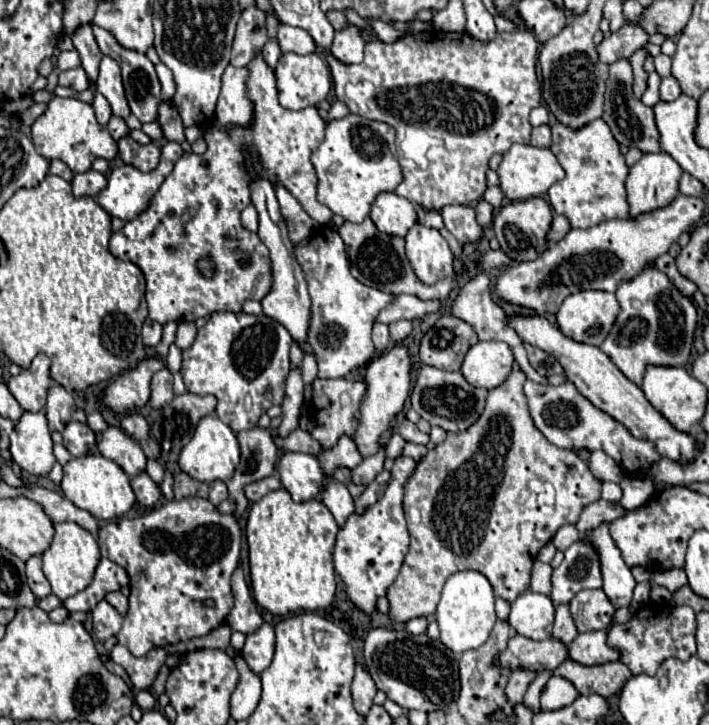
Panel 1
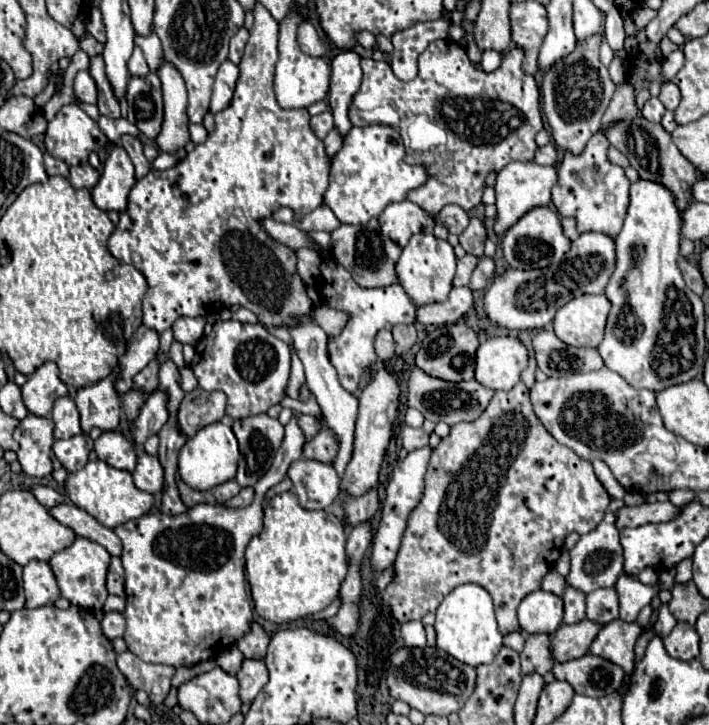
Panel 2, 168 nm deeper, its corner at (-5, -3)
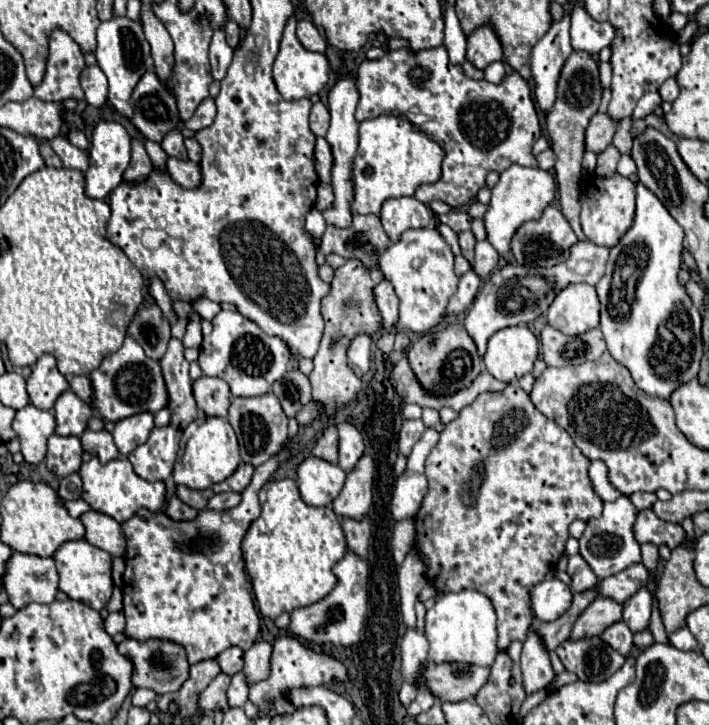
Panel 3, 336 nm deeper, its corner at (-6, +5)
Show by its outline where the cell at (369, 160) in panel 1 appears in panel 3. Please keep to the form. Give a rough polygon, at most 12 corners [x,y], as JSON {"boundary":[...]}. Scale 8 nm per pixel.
{"boundary":[[404,118],[360,122],[350,212],[436,182],[444,150]]}

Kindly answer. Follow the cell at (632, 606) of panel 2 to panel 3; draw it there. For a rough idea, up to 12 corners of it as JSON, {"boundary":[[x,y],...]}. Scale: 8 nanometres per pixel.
{"boundary":[[640,588],[624,604],[624,622],[632,632],[648,626],[652,596]]}

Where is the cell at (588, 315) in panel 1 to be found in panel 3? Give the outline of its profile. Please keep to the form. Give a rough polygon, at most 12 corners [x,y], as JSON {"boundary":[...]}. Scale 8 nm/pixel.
{"boundary":[[590,284],[566,286],[548,308],[548,324],[578,336],[600,326]]}

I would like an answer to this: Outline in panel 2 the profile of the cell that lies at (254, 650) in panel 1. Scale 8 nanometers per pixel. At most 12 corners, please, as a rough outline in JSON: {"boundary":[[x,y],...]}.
{"boundary":[[243,660],[239,698],[251,704],[267,684],[263,660]]}

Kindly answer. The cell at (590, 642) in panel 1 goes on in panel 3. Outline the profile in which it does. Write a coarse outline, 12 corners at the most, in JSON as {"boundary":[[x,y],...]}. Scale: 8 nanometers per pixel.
{"boundary":[[624,622],[608,626],[600,638],[630,656],[632,630]]}

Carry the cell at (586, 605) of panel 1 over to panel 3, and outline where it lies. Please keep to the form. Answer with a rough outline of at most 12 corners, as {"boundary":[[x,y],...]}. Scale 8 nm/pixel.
{"boundary":[[630,566],[596,584],[596,594],[624,604],[640,586],[648,570]]}

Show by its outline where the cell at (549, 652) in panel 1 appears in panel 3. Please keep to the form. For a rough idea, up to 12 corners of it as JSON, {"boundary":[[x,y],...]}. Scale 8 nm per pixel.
{"boundary":[[596,598],[574,622],[572,640],[600,636],[622,620],[622,604]]}

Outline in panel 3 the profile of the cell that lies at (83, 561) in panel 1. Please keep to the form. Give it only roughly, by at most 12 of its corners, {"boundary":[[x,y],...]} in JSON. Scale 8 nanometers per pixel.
{"boundary":[[86,540],[56,550],[62,592],[100,610],[112,556]]}

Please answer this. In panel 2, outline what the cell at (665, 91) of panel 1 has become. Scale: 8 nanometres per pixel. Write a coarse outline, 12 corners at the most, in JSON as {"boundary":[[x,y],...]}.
{"boundary":[[673,82],[661,86],[659,100],[667,110],[675,110],[681,92]]}

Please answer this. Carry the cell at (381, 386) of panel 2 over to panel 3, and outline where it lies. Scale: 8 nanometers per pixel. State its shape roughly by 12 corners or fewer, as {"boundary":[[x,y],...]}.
{"boundary":[[374,460],[346,474],[336,516],[364,518],[372,506]]}

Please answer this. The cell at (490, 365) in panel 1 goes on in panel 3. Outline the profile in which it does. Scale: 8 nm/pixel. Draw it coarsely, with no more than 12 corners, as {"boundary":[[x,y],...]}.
{"boundary":[[526,326],[490,336],[486,370],[516,382],[532,370],[538,340]]}

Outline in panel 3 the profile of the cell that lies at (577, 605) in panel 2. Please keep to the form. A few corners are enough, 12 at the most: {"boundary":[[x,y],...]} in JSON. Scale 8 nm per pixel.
{"boundary":[[580,554],[570,558],[566,572],[572,594],[598,582]]}

